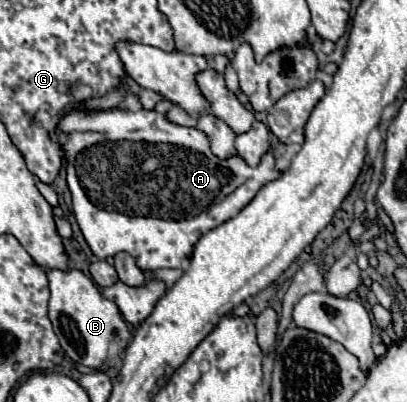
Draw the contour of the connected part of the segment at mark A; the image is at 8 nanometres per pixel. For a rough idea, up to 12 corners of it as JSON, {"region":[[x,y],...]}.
{"region":[[155,110],[55,134],[101,260],[183,268],[279,176]]}

